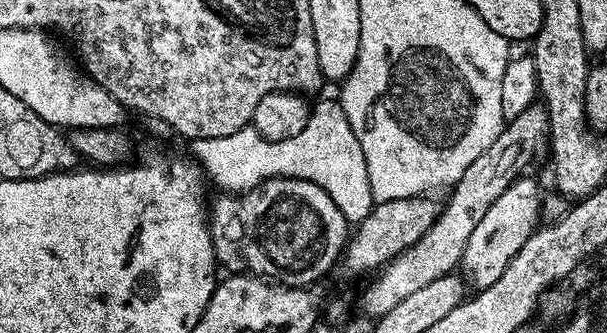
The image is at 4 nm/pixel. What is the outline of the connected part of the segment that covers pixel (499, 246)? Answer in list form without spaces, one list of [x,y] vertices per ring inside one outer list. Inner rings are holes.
[[[518,176],[493,202],[466,241],[459,269],[464,280],[476,290],[489,288],[495,281],[499,281],[515,253],[523,247],[527,237],[533,235],[539,225],[537,219],[540,209],[543,209],[543,199],[541,203],[536,181],[525,176]]]

